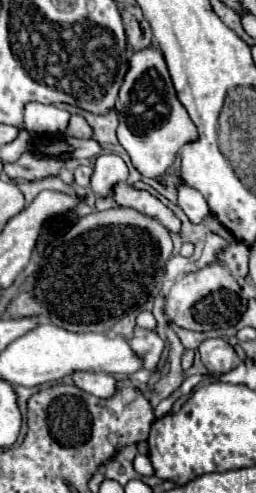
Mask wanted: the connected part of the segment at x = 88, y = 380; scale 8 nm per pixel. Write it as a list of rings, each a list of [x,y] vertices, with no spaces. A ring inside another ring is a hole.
[[[76,372],[72,374],[74,384],[98,398],[112,398],[116,394],[116,378],[104,372]]]

